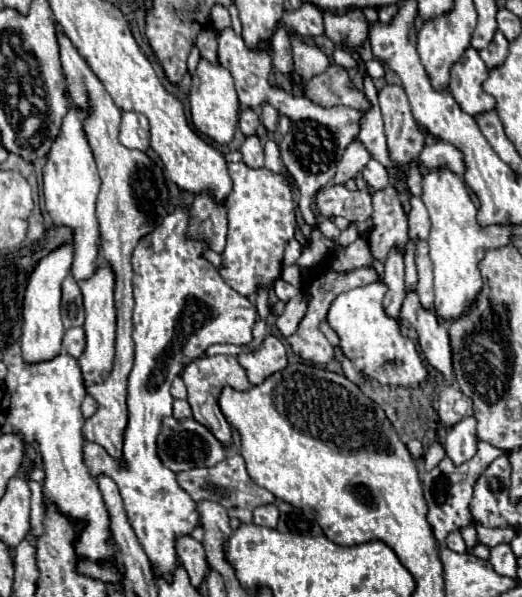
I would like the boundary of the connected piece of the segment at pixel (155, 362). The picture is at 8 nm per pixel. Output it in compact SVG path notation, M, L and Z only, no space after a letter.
M175 206L157 226L151 230L137 248L133 250L133 294L135 294L135 308L133 308L133 342L135 342L135 364L129 374L129 384L127 384L127 406L129 406L129 424L125 430L125 446L123 446L123 456L127 462L127 468L121 468L101 446L95 442L85 442L83 454L85 454L85 464L95 478L97 474L107 474L115 480L119 486L119 492L123 496L123 504L129 516L129 522L147 552L151 564L159 566L159 574L169 580L177 554L175 554L175 538L181 534L191 534L193 528L197 526L197 506L189 498L185 490L179 488L175 474L169 468L163 468L163 464L157 458L157 434L161 428L161 418L171 414L171 404L173 396L169 394L171 382L175 376L181 374L185 364L189 360L201 358L205 350L211 344L249 344L251 342L251 330L257 318L255 306L249 302L249 298L241 296L235 292L231 286L225 284L221 278L219 270L203 256L209 246L201 240L193 240L187 236L189 228L189 208L185 206Z

